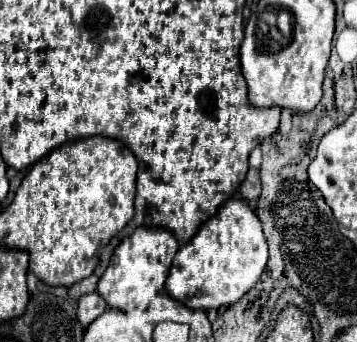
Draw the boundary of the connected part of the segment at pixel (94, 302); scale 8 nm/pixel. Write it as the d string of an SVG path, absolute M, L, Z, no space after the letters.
M90 292L90 294L84 294L80 300L78 300L78 320L82 322L82 326L90 326L104 310L106 310L106 302L104 298L98 294L98 292Z

